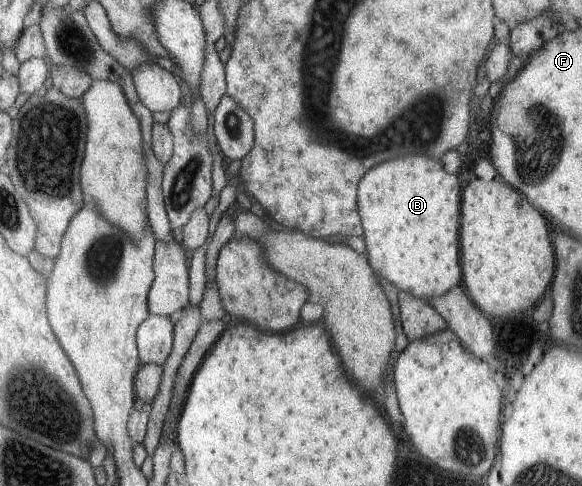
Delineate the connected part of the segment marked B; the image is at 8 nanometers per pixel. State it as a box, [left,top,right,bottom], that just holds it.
[356,155,461,300]

